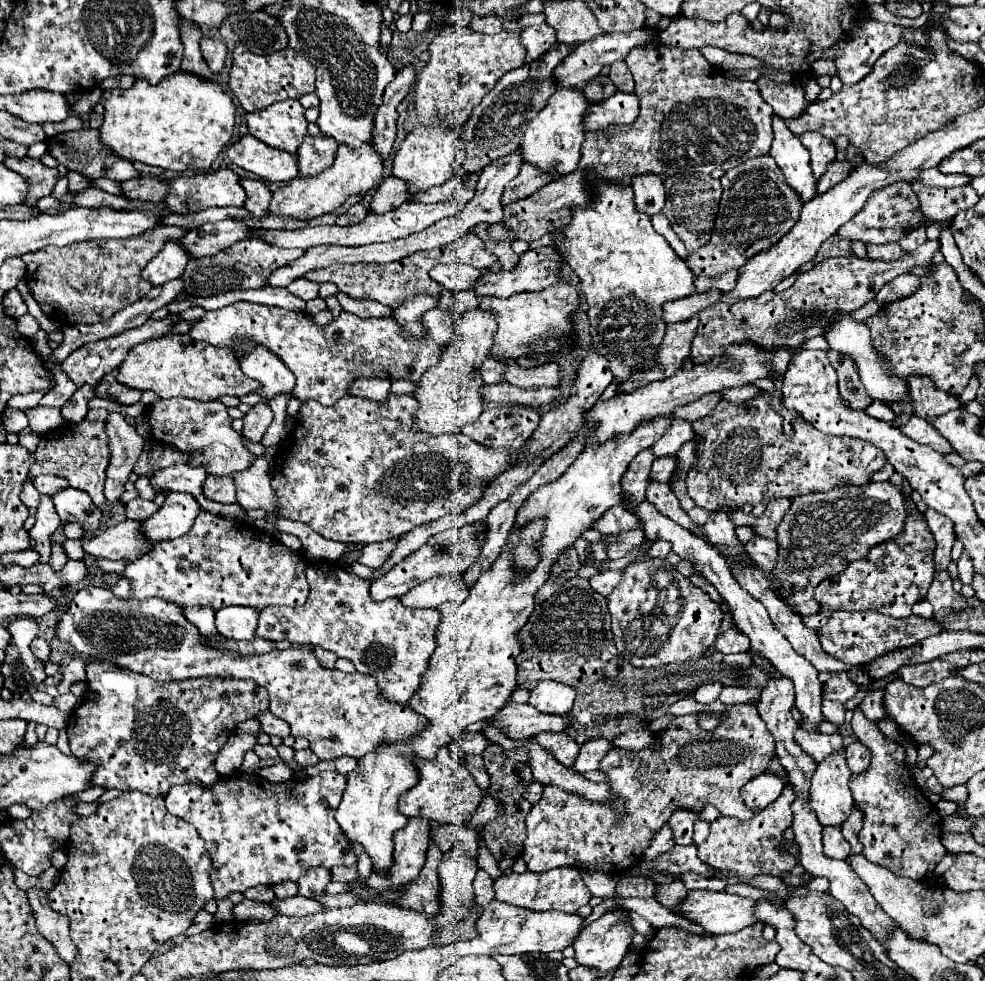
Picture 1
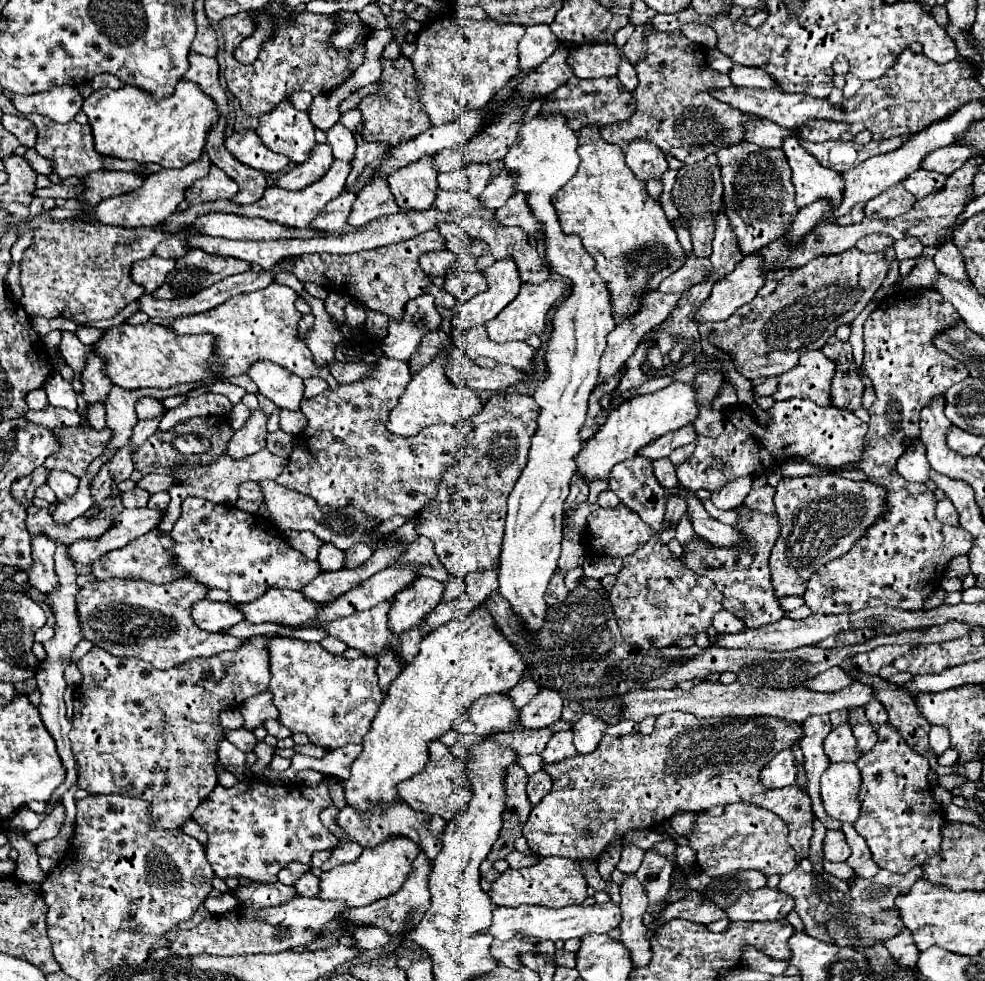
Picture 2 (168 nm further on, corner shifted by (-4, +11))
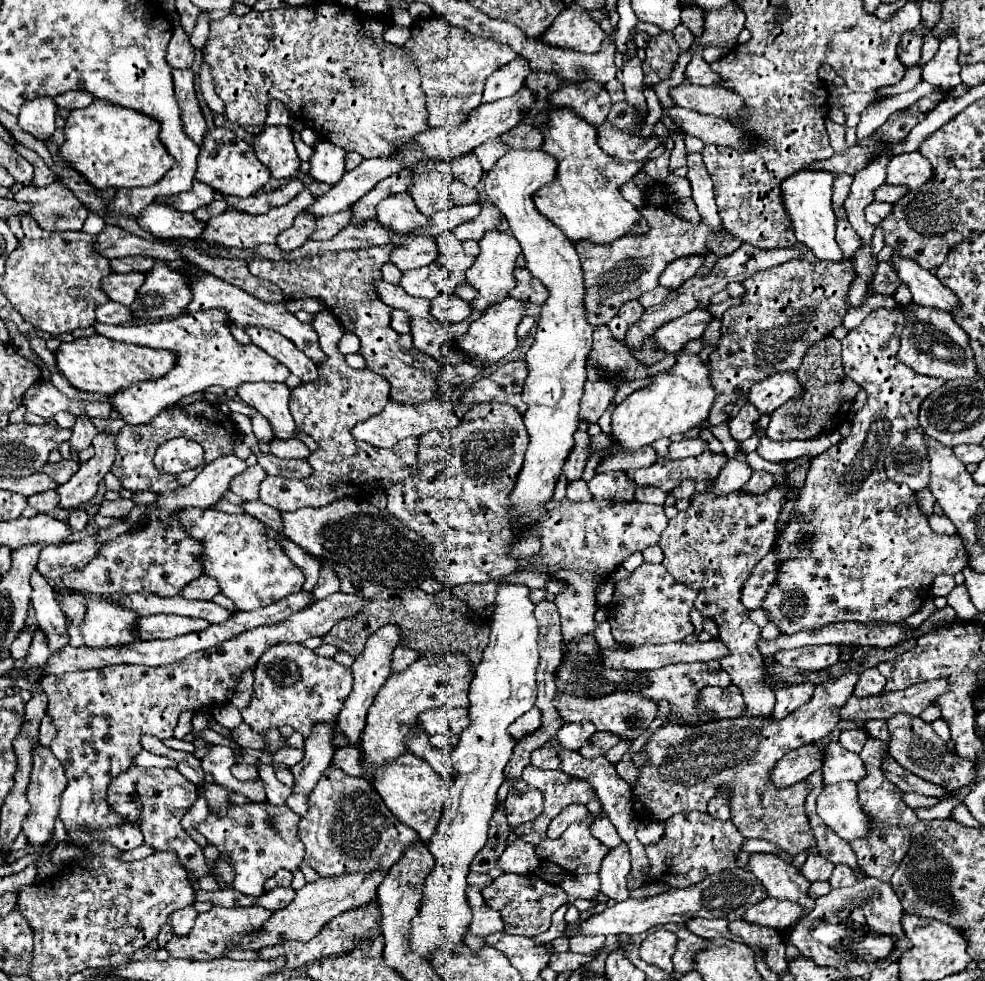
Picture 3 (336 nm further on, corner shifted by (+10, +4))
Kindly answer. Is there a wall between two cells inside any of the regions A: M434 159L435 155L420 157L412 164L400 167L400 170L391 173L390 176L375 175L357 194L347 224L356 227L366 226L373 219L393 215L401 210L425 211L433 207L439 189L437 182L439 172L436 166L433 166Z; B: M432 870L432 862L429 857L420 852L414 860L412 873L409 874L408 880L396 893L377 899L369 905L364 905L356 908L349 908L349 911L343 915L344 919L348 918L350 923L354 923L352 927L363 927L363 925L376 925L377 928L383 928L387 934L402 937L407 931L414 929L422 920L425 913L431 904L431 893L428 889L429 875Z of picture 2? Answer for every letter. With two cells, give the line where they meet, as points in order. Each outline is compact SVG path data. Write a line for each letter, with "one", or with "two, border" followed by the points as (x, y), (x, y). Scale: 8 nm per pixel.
A: two, border (387, 176), (388, 188), (396, 204), (401, 209)
B: one

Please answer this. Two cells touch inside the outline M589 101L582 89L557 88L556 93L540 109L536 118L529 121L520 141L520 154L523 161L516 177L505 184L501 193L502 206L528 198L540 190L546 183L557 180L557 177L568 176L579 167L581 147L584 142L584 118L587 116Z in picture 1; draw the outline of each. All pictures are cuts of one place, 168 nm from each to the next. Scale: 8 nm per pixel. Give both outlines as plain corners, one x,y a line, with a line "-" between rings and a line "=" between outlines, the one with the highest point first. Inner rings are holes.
557,88
556,93
540,109
536,118
529,121
520,141
523,163
541,171
549,171
557,177
568,176
579,167
581,147
584,142
584,118
587,116
589,101
582,89
=
523,163
516,177
505,184
500,203
502,206
506,206
512,204
512,202
519,202
523,198
531,196
533,192
540,190
546,183
551,183
552,180
557,180
557,175
549,171
541,171
528,163

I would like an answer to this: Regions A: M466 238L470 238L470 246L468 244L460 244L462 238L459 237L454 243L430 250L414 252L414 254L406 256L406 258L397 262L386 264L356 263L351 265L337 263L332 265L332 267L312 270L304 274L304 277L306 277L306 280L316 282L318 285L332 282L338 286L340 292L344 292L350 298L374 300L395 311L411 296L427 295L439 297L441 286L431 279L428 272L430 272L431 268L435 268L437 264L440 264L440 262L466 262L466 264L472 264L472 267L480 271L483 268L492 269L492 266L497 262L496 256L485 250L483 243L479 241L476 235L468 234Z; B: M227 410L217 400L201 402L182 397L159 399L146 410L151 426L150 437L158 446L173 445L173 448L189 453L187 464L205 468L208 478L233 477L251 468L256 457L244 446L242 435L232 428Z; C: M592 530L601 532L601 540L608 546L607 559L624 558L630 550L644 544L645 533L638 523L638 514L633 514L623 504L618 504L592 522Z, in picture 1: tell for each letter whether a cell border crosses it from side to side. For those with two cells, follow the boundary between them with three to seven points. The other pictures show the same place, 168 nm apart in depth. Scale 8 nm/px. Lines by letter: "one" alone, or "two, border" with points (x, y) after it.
A: one
B: one
C: two, border (639, 527), (621, 531), (604, 535)

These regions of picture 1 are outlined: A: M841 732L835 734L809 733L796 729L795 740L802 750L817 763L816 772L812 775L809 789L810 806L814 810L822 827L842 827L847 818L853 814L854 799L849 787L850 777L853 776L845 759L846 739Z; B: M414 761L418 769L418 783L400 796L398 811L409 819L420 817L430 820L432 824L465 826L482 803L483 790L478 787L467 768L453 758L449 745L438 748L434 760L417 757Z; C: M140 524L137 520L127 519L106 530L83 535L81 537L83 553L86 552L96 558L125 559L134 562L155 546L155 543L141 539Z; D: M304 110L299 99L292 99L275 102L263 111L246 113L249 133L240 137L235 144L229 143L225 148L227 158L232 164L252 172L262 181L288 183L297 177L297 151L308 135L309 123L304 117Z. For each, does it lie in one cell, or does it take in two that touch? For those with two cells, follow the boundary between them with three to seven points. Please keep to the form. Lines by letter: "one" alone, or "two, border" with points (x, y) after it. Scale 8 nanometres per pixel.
A: two, border (843, 750), (833, 752), (817, 763)
B: one
C: one
D: two, border (249, 133), (277, 150), (287, 151), (290, 154), (292, 152), (296, 153)

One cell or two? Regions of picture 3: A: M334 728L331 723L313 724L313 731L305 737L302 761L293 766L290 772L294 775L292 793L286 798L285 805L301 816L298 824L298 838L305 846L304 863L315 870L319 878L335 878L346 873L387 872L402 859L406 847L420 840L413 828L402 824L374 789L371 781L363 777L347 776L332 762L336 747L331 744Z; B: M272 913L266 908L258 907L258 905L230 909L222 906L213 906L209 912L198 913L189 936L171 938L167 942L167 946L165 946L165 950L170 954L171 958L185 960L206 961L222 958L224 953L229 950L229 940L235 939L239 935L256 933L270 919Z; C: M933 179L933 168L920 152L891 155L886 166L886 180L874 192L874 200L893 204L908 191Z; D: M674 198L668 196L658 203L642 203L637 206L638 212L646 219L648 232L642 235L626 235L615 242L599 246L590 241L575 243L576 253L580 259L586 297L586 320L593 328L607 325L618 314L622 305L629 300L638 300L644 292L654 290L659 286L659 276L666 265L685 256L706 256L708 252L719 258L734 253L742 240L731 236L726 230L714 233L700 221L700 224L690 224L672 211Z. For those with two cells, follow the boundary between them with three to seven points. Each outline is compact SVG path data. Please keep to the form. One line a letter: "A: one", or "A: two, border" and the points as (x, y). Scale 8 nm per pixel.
A: two, border (332, 762), (321, 773), (309, 792), (307, 810), (301, 817)
B: one
C: two, border (884, 183), (904, 185), (909, 190)
D: one

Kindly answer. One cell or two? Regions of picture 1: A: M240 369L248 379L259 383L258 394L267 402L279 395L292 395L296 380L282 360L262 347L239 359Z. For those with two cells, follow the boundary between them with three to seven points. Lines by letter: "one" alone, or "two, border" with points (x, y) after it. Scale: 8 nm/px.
A: one

